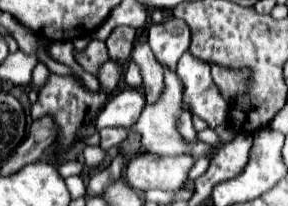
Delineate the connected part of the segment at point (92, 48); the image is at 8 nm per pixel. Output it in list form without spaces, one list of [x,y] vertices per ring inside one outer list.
[[[91,39],[91,43],[87,45],[85,51],[75,53],[75,59],[83,65],[85,71],[89,71],[91,75],[95,75],[97,69],[99,69],[99,65],[105,63],[105,61],[109,61],[109,53],[107,53],[107,47],[105,47],[103,41]]]

